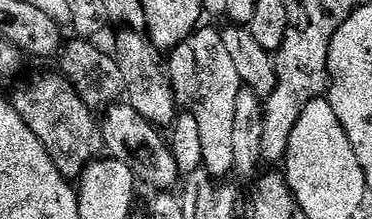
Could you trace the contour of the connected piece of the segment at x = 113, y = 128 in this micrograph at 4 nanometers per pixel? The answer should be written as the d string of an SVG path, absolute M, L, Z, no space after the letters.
M130 102L112 104L102 117L103 144L105 152L112 160L127 163L137 173L138 179L152 184L155 190L175 190L180 187L181 173L177 166L177 158L173 156L170 143L165 139L158 127L149 123L144 116L133 110Z

